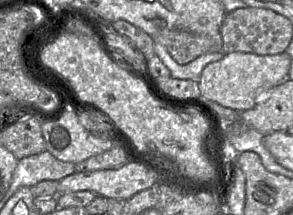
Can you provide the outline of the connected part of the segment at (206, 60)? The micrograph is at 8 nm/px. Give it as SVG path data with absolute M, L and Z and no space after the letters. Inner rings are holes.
M154 42L156 55L161 59L163 64L170 70L173 78L194 80L199 83L203 69L211 62L218 61L224 57L224 52L204 54L192 62L181 65L178 64L169 54L166 48L158 42Z

